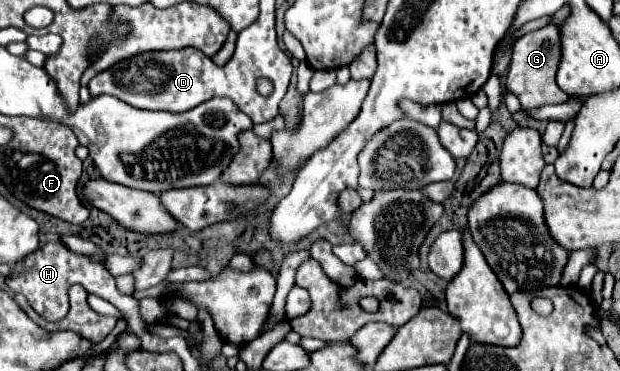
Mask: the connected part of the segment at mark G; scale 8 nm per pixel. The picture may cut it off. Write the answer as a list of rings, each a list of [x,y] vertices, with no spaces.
[[[547,25],[543,29],[527,33],[525,37],[521,37],[515,43],[505,87],[513,95],[517,95],[517,99],[521,101],[523,111],[529,113],[529,111],[539,109],[543,105],[563,103],[563,101],[569,99],[569,95],[563,89],[559,89],[559,85],[555,83],[557,65],[559,65],[559,27]]]

